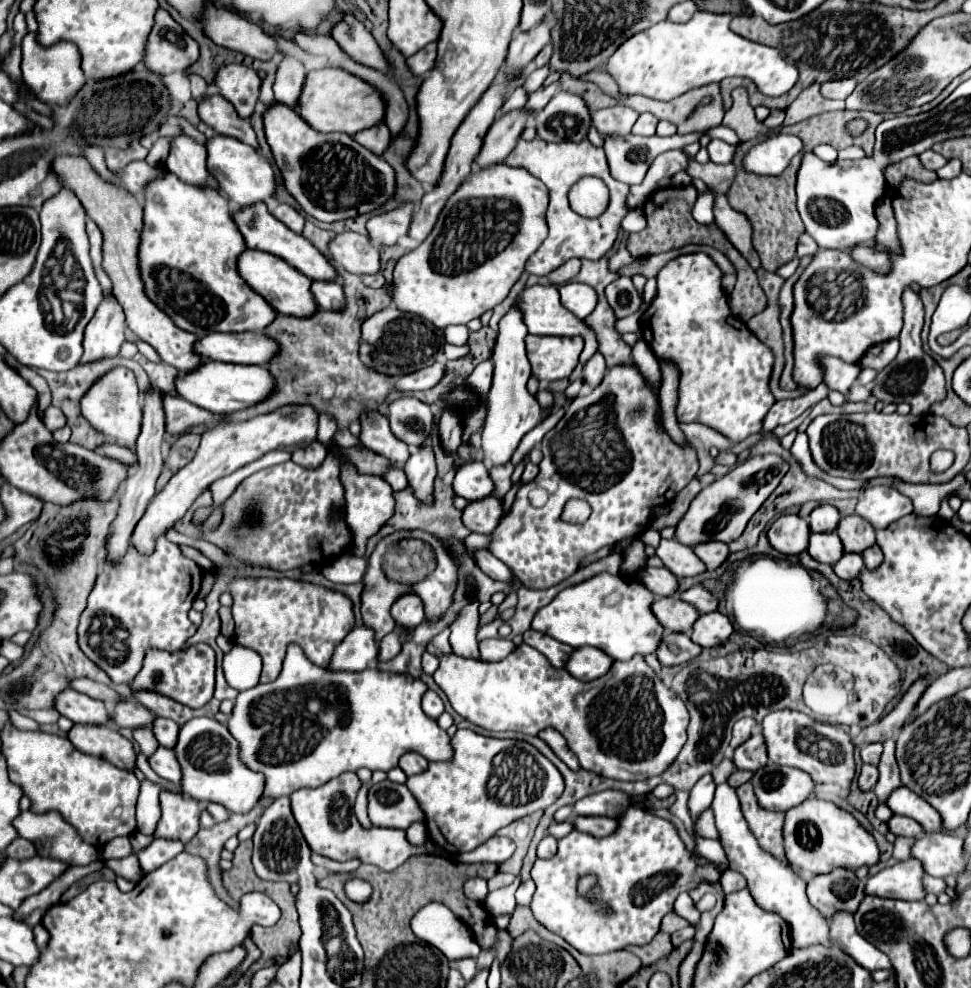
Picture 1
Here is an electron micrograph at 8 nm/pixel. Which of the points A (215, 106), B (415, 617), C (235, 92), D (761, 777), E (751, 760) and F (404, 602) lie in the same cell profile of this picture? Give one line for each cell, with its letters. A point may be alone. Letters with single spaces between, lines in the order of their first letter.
A
B F
C
D
E

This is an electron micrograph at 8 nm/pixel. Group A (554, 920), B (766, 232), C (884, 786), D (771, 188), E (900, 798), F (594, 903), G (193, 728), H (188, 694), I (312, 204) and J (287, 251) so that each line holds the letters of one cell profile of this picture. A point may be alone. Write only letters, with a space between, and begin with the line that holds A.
A F
B D
C
E
G
H
I
J

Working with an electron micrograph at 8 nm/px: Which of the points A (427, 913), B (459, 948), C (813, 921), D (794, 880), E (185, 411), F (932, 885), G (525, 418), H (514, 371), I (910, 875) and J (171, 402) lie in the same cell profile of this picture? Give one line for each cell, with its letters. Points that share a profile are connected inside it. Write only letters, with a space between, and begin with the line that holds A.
A B
C D
E J
F
G H
I

